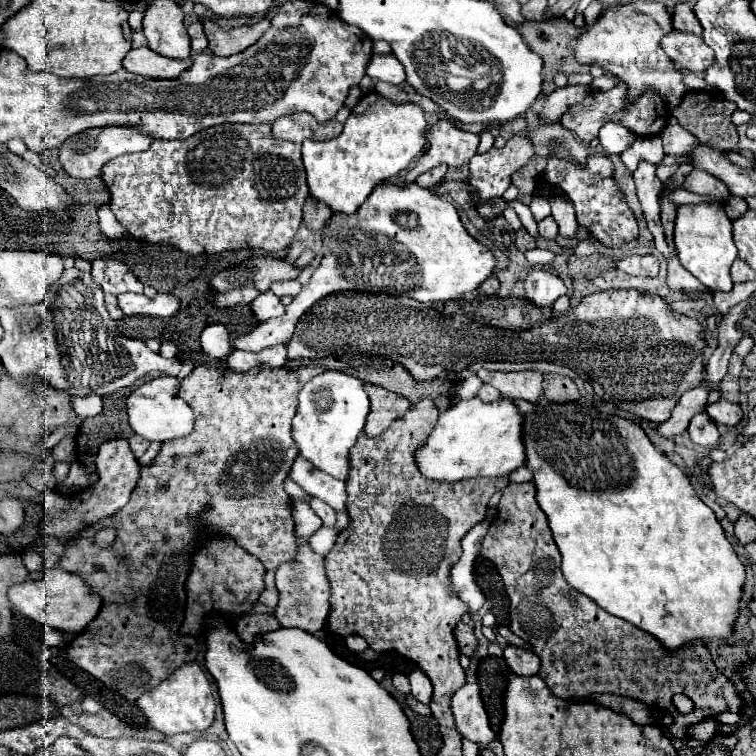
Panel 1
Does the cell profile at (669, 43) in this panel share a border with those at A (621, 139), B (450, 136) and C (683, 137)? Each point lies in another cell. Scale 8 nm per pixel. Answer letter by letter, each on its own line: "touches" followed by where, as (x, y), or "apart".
A: apart
B: apart
C: apart

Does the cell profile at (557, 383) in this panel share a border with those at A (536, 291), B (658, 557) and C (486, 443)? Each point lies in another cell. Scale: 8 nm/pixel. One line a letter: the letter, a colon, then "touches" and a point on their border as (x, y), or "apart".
A: apart
B: touches (561, 402)
C: apart

